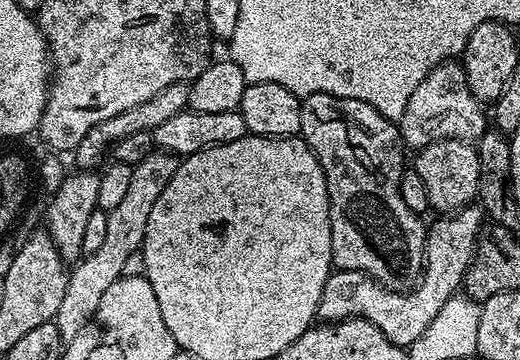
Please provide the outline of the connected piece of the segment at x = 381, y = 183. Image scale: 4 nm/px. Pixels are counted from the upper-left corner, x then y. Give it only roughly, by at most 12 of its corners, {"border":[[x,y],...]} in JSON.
{"border":[[310,94],[299,134],[327,181],[334,269],[423,276],[398,125]]}

